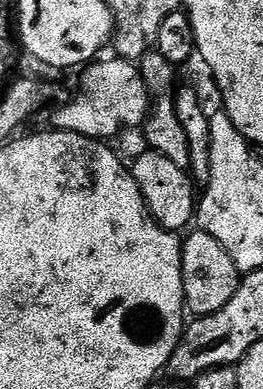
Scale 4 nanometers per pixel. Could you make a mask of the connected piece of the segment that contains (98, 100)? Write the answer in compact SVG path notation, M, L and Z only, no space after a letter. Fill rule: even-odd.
M112 59L98 60L84 70L81 77L81 90L70 105L53 113L52 128L67 133L78 133L84 137L110 139L124 129L144 126L151 108L151 94L139 76L139 69L132 61Z

